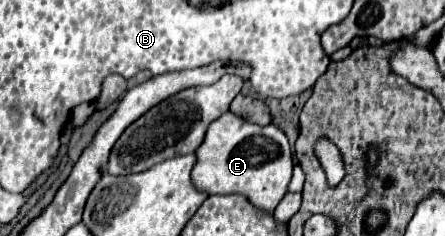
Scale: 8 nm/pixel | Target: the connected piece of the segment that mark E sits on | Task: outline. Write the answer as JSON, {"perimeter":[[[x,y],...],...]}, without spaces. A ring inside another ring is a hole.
{"perimeter":[[[225,112],[221,118],[217,118],[205,136],[205,142],[197,148],[197,164],[193,168],[193,182],[199,190],[207,194],[243,194],[247,196],[257,208],[265,212],[273,212],[275,206],[281,202],[281,198],[287,192],[289,180],[293,172],[293,154],[289,148],[289,140],[277,126],[257,126],[251,124],[233,112]]]}

